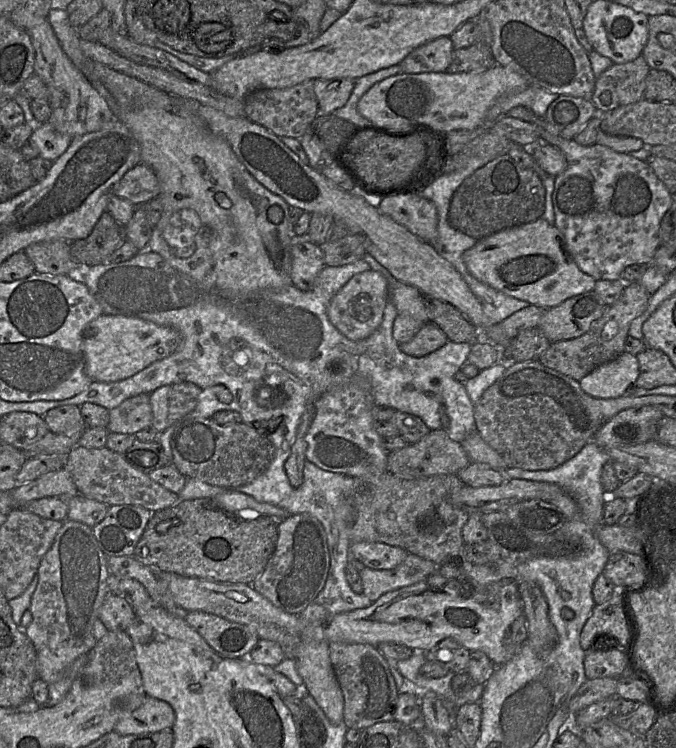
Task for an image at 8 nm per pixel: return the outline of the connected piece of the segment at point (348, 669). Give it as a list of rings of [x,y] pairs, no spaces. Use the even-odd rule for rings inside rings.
[[[333,642],[329,656],[344,696],[343,721],[348,728],[364,730],[374,724],[394,720],[399,695],[386,658],[368,644]]]

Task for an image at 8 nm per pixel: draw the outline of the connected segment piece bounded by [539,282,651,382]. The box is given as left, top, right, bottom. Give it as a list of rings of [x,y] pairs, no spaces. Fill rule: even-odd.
[[[639,282],[625,283],[625,289],[619,300],[608,307],[584,335],[551,343],[540,356],[540,363],[579,382],[600,365],[616,359],[625,352],[625,341],[629,337],[630,325],[646,310],[650,297]]]

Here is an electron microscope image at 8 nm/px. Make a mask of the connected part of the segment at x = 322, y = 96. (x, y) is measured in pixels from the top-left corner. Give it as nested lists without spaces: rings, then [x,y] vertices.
[[[315,79],[314,92],[318,101],[319,115],[329,116],[343,107],[355,85],[353,79]]]

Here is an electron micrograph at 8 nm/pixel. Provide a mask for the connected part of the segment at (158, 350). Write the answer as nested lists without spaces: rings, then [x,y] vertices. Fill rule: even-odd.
[[[102,314],[91,321],[83,335],[85,371],[93,382],[115,382],[129,378],[155,361],[163,359],[178,349],[182,342],[179,332],[171,327],[137,317]]]

